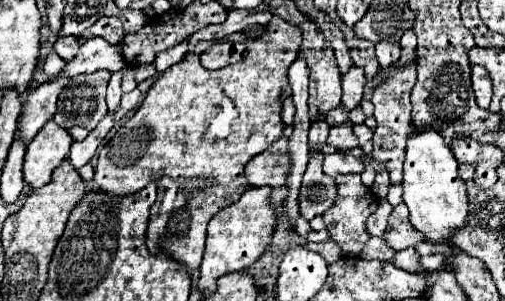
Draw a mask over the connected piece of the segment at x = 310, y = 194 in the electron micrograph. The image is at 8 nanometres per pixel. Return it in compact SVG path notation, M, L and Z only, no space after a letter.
M310 153L310 163L300 189L300 213L308 221L332 207L336 197L336 183L322 171L322 153Z

